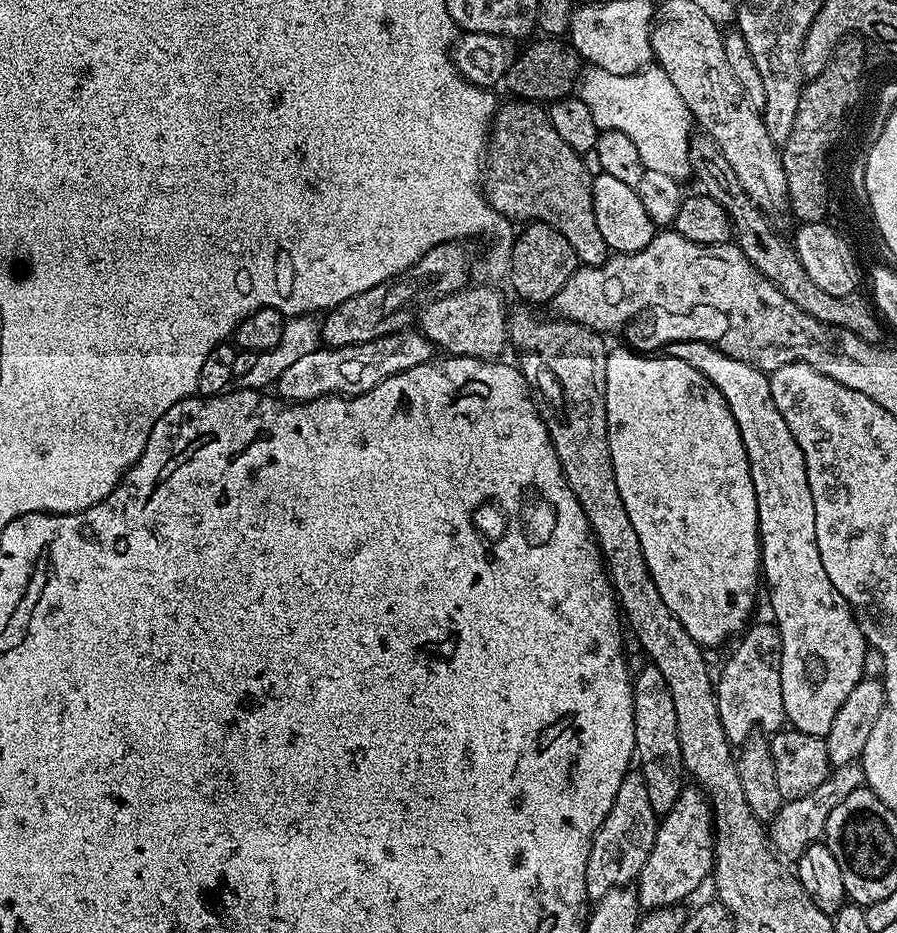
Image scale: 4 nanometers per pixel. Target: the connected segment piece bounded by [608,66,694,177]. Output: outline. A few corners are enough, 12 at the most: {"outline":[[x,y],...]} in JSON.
{"outline":[[644,69],[644,100],[608,100],[608,130],[645,168],[692,176],[694,132],[674,82]]}

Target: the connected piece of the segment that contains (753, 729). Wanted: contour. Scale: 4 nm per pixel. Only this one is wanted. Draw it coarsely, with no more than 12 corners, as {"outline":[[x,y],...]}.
{"outline":[[753,623],[714,684],[729,744],[785,727],[782,642]]}

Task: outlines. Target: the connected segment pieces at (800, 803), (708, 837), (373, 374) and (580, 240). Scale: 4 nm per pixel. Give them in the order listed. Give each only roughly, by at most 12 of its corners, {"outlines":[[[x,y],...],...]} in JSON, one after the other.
{"outlines":[[[841,764],[818,790],[781,803],[770,844],[795,862],[823,837],[830,810],[864,784]],[[685,786],[634,891],[665,908],[711,877],[712,805]],[[405,330],[319,346],[277,378],[279,399],[357,396],[433,359]],[[539,103],[497,107],[482,187],[606,263],[593,177]]]}

